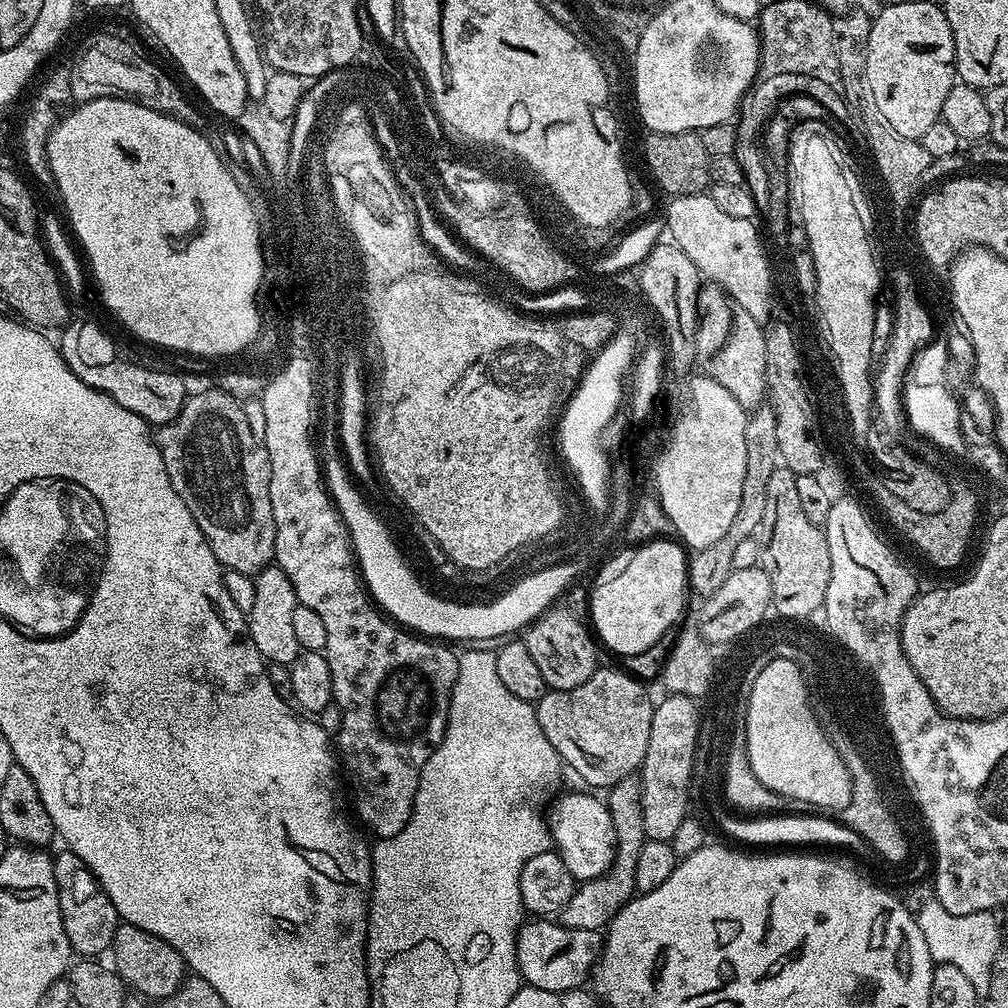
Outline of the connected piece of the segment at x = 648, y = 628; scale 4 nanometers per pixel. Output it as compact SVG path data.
M655 538L640 544L632 553L634 553L633 556L625 562L624 569L617 576L602 581L592 592L591 627L599 643L603 647L605 644L610 651L617 652L617 657L620 658L642 654L650 650L650 646L654 646L658 638L669 635L673 631L672 623L684 612L684 595L689 595L690 592L688 556L685 549L675 539Z

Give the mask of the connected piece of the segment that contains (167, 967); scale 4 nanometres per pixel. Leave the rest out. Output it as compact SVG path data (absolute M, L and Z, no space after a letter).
M121 923L116 929L110 956L116 959L114 970L120 979L133 993L147 998L149 1001L163 1002L180 989L186 979L186 965L174 946L170 946L162 938L154 934L146 934L146 930L138 930L138 926Z

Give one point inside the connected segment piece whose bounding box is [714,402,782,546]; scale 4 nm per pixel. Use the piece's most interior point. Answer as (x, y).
(763, 456)

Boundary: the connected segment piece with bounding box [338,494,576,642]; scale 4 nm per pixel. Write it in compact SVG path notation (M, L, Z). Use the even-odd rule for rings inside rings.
M350 494L350 502L344 502L344 504L339 508L339 514L348 514L348 517L346 517L345 520L342 521L344 527L349 526L352 524L352 529L347 531L349 540L352 540L354 538L360 538L360 549L358 550L359 554L362 554L362 558L366 558L366 562L361 562L361 564L366 564L366 566L360 566L360 570L365 571L368 573L368 580L372 580L372 588L376 588L376 596L380 596L380 600L384 600L384 604L388 604L388 608L392 608L392 612L396 612L396 616L404 616L404 620L412 620L412 624L420 624L420 628L424 628L427 630L430 635L434 638L443 638L445 640L459 640L461 642L467 642L467 640L472 640L468 642L488 642L484 640L492 640L495 638L495 636L504 636L500 638L508 638L511 637L513 634L519 633L516 632L519 630L527 629L528 625L532 623L532 621L539 618L539 616L544 615L545 612L549 611L553 607L552 604L555 602L556 599L559 598L560 595L563 594L564 591L568 588L568 583L573 583L573 580L576 578L576 576L573 573L573 568L557 568L553 569L550 572L543 572L539 574L539 576L533 576L530 580L525 580L523 583L520 583L520 586L518 588L515 588L515 591L508 594L508 596L504 597L502 600L500 600L500 603L495 604L491 607L481 607L481 608L460 608L460 607L451 607L448 604L441 604L437 603L436 600L433 600L431 596L425 595L425 592L421 592L420 587L417 587L415 583L412 581L412 576L409 576L408 572L405 572L404 565L400 564L400 560L397 559L396 552L393 551L391 544L389 544L388 539L386 535L384 535L383 528L380 528L379 524L376 524L376 520L372 519L372 516L368 515L368 512L364 511L364 501L365 497L359 496L358 494Z

